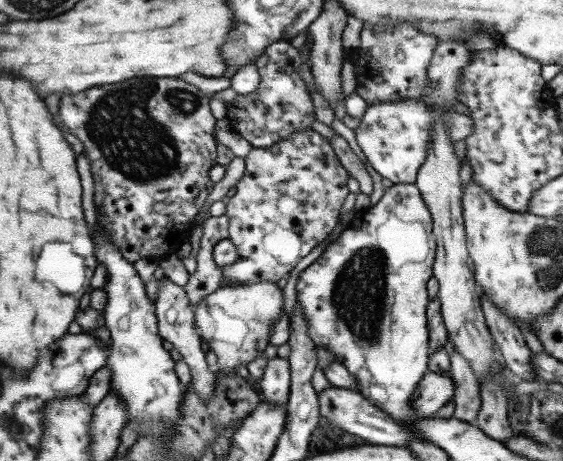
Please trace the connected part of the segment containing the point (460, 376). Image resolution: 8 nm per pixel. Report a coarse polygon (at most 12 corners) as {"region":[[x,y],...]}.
{"region":[[449,355],[451,415],[474,424],[479,386],[466,360]]}

